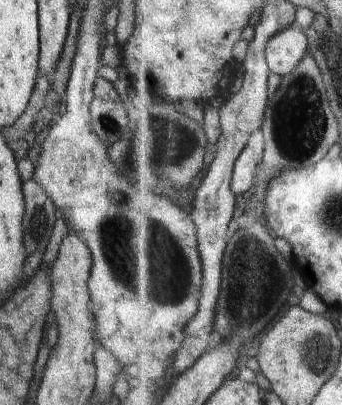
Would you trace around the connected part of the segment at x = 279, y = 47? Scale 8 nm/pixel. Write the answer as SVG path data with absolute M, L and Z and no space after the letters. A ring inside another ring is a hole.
M294 26L279 33L267 47L270 69L281 77L290 75L310 52L310 40L306 33Z

